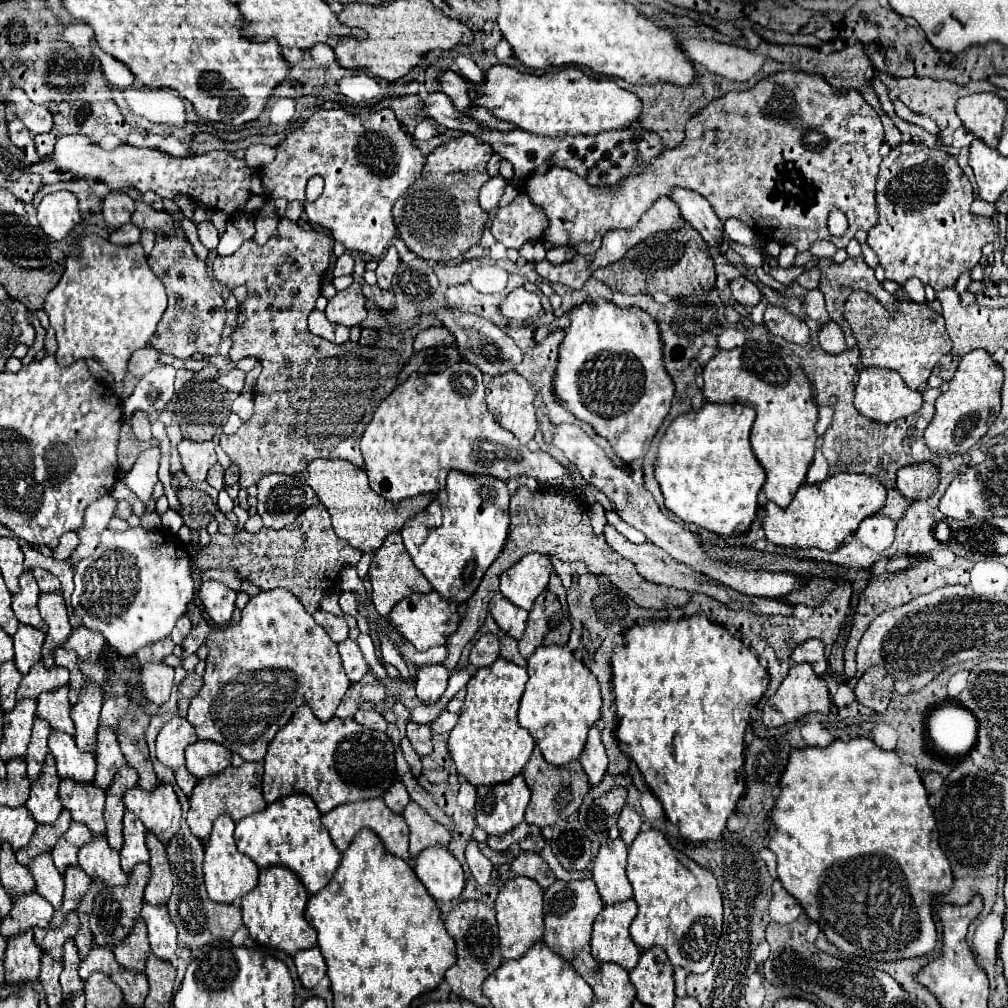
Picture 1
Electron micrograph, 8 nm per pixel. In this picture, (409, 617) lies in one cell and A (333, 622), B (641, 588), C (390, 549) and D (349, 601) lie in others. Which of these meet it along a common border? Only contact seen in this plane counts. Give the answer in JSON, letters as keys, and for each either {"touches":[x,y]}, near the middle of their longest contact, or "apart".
{"A":"apart","B":{"touches":[453,632]},"C":{"touches":[406,596]},"D":"apart"}

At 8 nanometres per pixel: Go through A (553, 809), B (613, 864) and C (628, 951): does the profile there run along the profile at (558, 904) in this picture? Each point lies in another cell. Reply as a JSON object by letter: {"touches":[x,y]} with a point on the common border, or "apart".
{"A":"apart","B":{"touches":[597,891]},"C":{"touches":[593,924]}}

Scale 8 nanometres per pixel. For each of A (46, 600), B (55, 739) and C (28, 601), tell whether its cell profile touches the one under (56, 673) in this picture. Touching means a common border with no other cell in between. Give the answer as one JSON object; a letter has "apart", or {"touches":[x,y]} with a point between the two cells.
{"A":{"touches":[45,665]},"B":"apart","C":"apart"}

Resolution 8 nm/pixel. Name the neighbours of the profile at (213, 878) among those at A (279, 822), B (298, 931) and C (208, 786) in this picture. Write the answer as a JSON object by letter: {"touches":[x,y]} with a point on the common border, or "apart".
{"A":{"touches":[242,852]},"B":{"touches":[252,888]},"C":{"touches":[215,819]}}

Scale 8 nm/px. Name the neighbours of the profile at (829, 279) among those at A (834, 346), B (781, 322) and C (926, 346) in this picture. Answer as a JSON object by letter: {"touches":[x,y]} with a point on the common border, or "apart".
{"A":{"touches":[842,332]},"B":"apart","C":{"touches":[877,300]}}

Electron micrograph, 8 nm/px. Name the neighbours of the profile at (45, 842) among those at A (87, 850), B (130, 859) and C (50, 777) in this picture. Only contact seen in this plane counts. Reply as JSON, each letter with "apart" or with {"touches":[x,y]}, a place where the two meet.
{"A":"apart","B":"apart","C":{"touches":[55,819]}}

